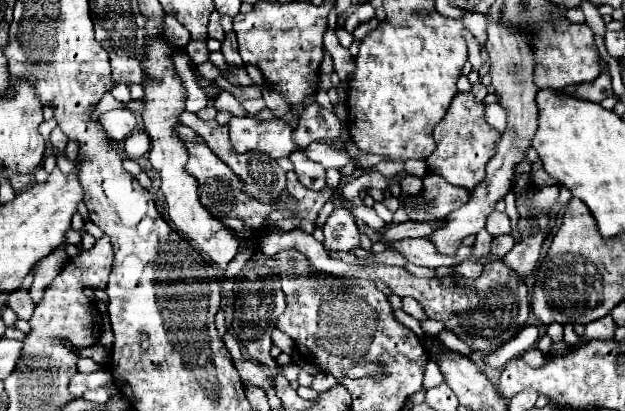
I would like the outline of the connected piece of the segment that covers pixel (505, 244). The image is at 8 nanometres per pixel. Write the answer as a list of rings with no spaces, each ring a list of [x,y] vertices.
[[[510,234],[506,236],[498,236],[492,240],[492,248],[490,248],[490,256],[494,256],[494,260],[502,260],[506,256],[506,252],[510,252],[510,248],[514,246],[514,238]]]

